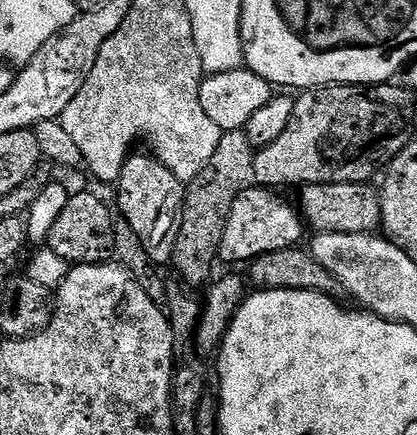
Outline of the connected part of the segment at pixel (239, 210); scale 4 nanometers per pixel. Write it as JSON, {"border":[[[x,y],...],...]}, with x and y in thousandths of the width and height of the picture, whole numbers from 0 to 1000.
{"border":[[[600,430],[583,434],[564,457],[530,552],[525,591],[532,602],[568,598],[604,605],[643,582],[724,561],[722,543],[736,529],[724,483],[655,444],[662,441],[645,430]]]}

